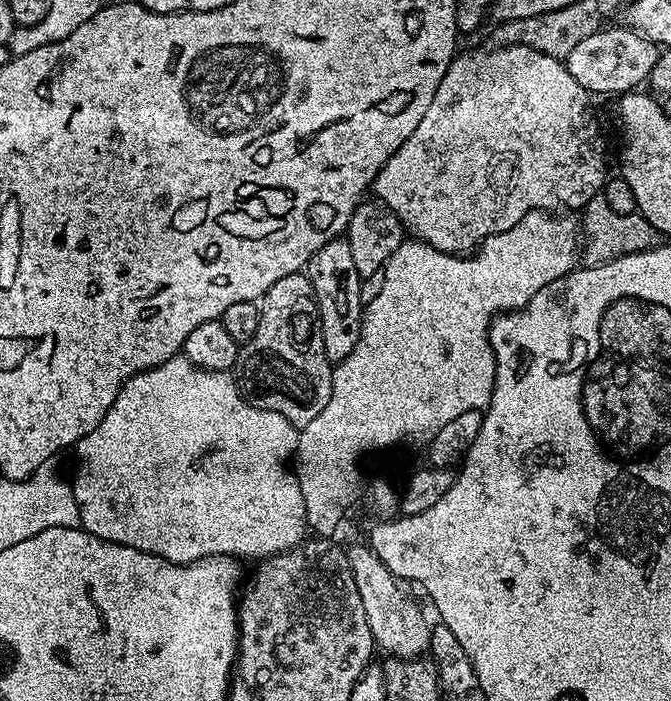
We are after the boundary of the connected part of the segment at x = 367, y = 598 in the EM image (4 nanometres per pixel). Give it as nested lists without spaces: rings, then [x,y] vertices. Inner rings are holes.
[[[367,543],[347,545],[348,565],[354,574],[354,586],[362,597],[366,610],[366,622],[370,622],[373,645],[389,657],[397,660],[415,660],[428,652],[432,637],[432,624],[424,617],[424,612],[403,592],[401,581],[378,558],[378,554]]]

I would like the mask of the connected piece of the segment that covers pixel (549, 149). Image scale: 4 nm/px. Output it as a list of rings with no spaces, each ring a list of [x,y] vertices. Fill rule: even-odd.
[[[521,44],[492,46],[489,49],[489,52],[461,51],[452,59],[442,82],[438,82],[438,90],[434,90],[434,102],[430,102],[430,110],[426,110],[422,122],[418,122],[414,134],[410,134],[410,138],[406,138],[406,142],[398,146],[398,150],[389,158],[386,166],[382,166],[371,187],[371,191],[376,192],[375,199],[400,219],[405,233],[411,239],[423,240],[424,243],[434,246],[434,250],[442,250],[451,256],[471,253],[494,234],[502,234],[513,228],[531,212],[564,214],[572,210],[568,208],[583,209],[584,205],[590,202],[590,198],[601,195],[606,183],[604,136],[600,133],[596,112],[588,101],[591,100],[590,93],[582,86],[578,86],[574,74],[570,74],[567,63]]]

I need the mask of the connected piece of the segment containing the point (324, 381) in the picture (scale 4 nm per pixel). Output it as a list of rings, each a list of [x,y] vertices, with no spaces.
[[[304,272],[286,274],[286,278],[274,282],[274,286],[270,286],[270,290],[266,290],[266,294],[260,297],[258,307],[258,330],[254,330],[254,338],[250,338],[250,342],[246,342],[240,349],[234,379],[246,399],[254,406],[262,410],[274,410],[274,414],[282,414],[282,418],[286,418],[291,424],[303,426],[316,415],[322,414],[332,393],[334,364],[326,358],[326,350],[322,346],[320,311],[316,305],[314,286]]]

